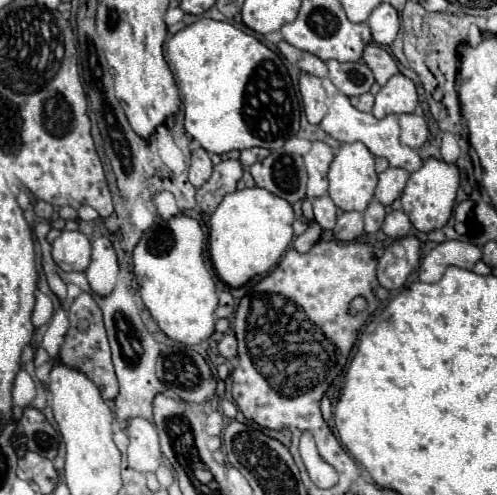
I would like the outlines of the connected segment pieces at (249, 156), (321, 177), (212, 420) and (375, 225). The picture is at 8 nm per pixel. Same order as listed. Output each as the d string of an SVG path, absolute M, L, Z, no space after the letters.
M249 148L249 150L241 150L239 162L241 162L241 166L249 168L251 164L261 162L261 160L267 158L267 156L269 156L269 150L265 150L265 148Z
M313 142L313 148L305 154L305 168L309 174L307 182L307 200L327 194L327 172L333 162L333 150L325 142Z
M211 412L207 416L207 434L219 436L223 432L223 414L221 412Z
M373 200L373 202L367 206L363 218L365 218L365 234L375 234L375 232L381 230L381 226L383 226L385 208L383 208L377 200Z

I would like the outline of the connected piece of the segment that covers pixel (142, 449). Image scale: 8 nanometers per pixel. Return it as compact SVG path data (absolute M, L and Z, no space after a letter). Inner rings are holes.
M131 418L127 422L129 436L129 466L137 472L155 472L161 464L161 450L155 426L145 418Z

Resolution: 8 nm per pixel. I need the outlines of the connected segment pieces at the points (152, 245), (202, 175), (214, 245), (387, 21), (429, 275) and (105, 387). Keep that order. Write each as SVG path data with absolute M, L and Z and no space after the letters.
M179 214L159 222L151 232L145 232L133 250L133 274L143 304L171 340L191 346L207 340L215 326L217 292L203 264L203 242L205 238L199 222Z
M197 148L191 152L191 166L189 166L189 182L199 188L209 180L209 174L213 170L211 158L203 148Z
M257 186L227 194L209 218L209 252L219 278L227 286L239 288L275 268L293 240L293 220L291 204Z
M379 4L371 12L367 24L371 26L373 40L381 46L389 46L399 32L399 14L391 4Z
M447 240L437 244L421 262L419 280L421 282L439 282L447 266L457 266L465 270L473 270L473 266L481 260L481 250L475 244L461 240Z
M85 292L79 294L69 308L69 330L65 334L65 340L63 340L61 350L57 354L57 360L69 368L75 368L77 372L85 374L91 382L95 382L95 386L101 390L103 400L113 400L119 394L119 382L115 378L111 350L109 350L101 310L95 304L95 300Z

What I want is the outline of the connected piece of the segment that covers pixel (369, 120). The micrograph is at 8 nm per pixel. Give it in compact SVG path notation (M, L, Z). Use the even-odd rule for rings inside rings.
M335 94L327 100L327 108L329 112L325 114L325 118L321 120L321 128L333 136L335 140L339 140L341 144L351 144L351 142L363 142L369 152L373 156L381 156L385 160L389 160L389 166L391 168L403 168L407 172L413 172L413 170L419 170L423 166L423 160L421 156L409 148L409 146L403 146L401 140L399 140L399 124L397 124L397 116L391 114L383 120L375 120L373 114L365 114L365 112L359 112L355 110L351 104L349 104L349 98L345 94Z

